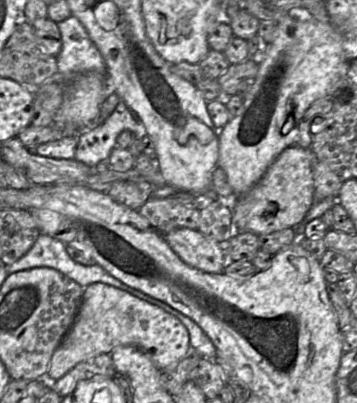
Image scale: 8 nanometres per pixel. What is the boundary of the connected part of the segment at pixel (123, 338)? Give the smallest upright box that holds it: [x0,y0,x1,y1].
[47,283,190,380]

